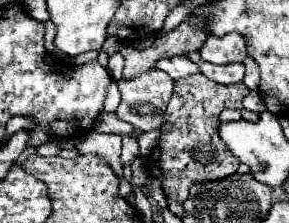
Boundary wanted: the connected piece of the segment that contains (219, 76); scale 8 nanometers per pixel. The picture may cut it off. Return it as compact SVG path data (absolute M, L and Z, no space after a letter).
M189 53L189 59L193 63L199 65L201 73L205 77L209 77L211 81L219 81L223 85L231 85L231 83L239 83L243 81L243 75L245 75L245 67L243 63L229 63L229 65L213 65L213 63L207 63L207 61L201 61L201 57L197 53Z

